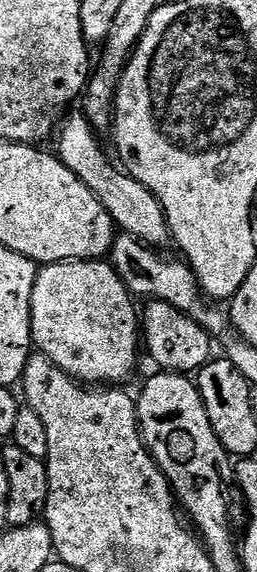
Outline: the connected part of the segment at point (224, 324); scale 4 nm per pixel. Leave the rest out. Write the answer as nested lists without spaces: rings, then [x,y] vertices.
[[[119,234],[116,235],[115,245],[110,250],[109,263],[115,267],[121,282],[125,282],[132,297],[144,296],[144,301],[147,302],[160,300],[169,302],[169,306],[177,306],[177,310],[193,318],[193,322],[197,322],[213,338],[219,338],[226,332],[230,333],[232,331],[230,315],[224,309],[223,312],[219,309],[222,307],[208,303],[189,265],[179,258],[166,260],[159,252],[162,251],[142,244],[140,240],[134,240],[126,234]]]

